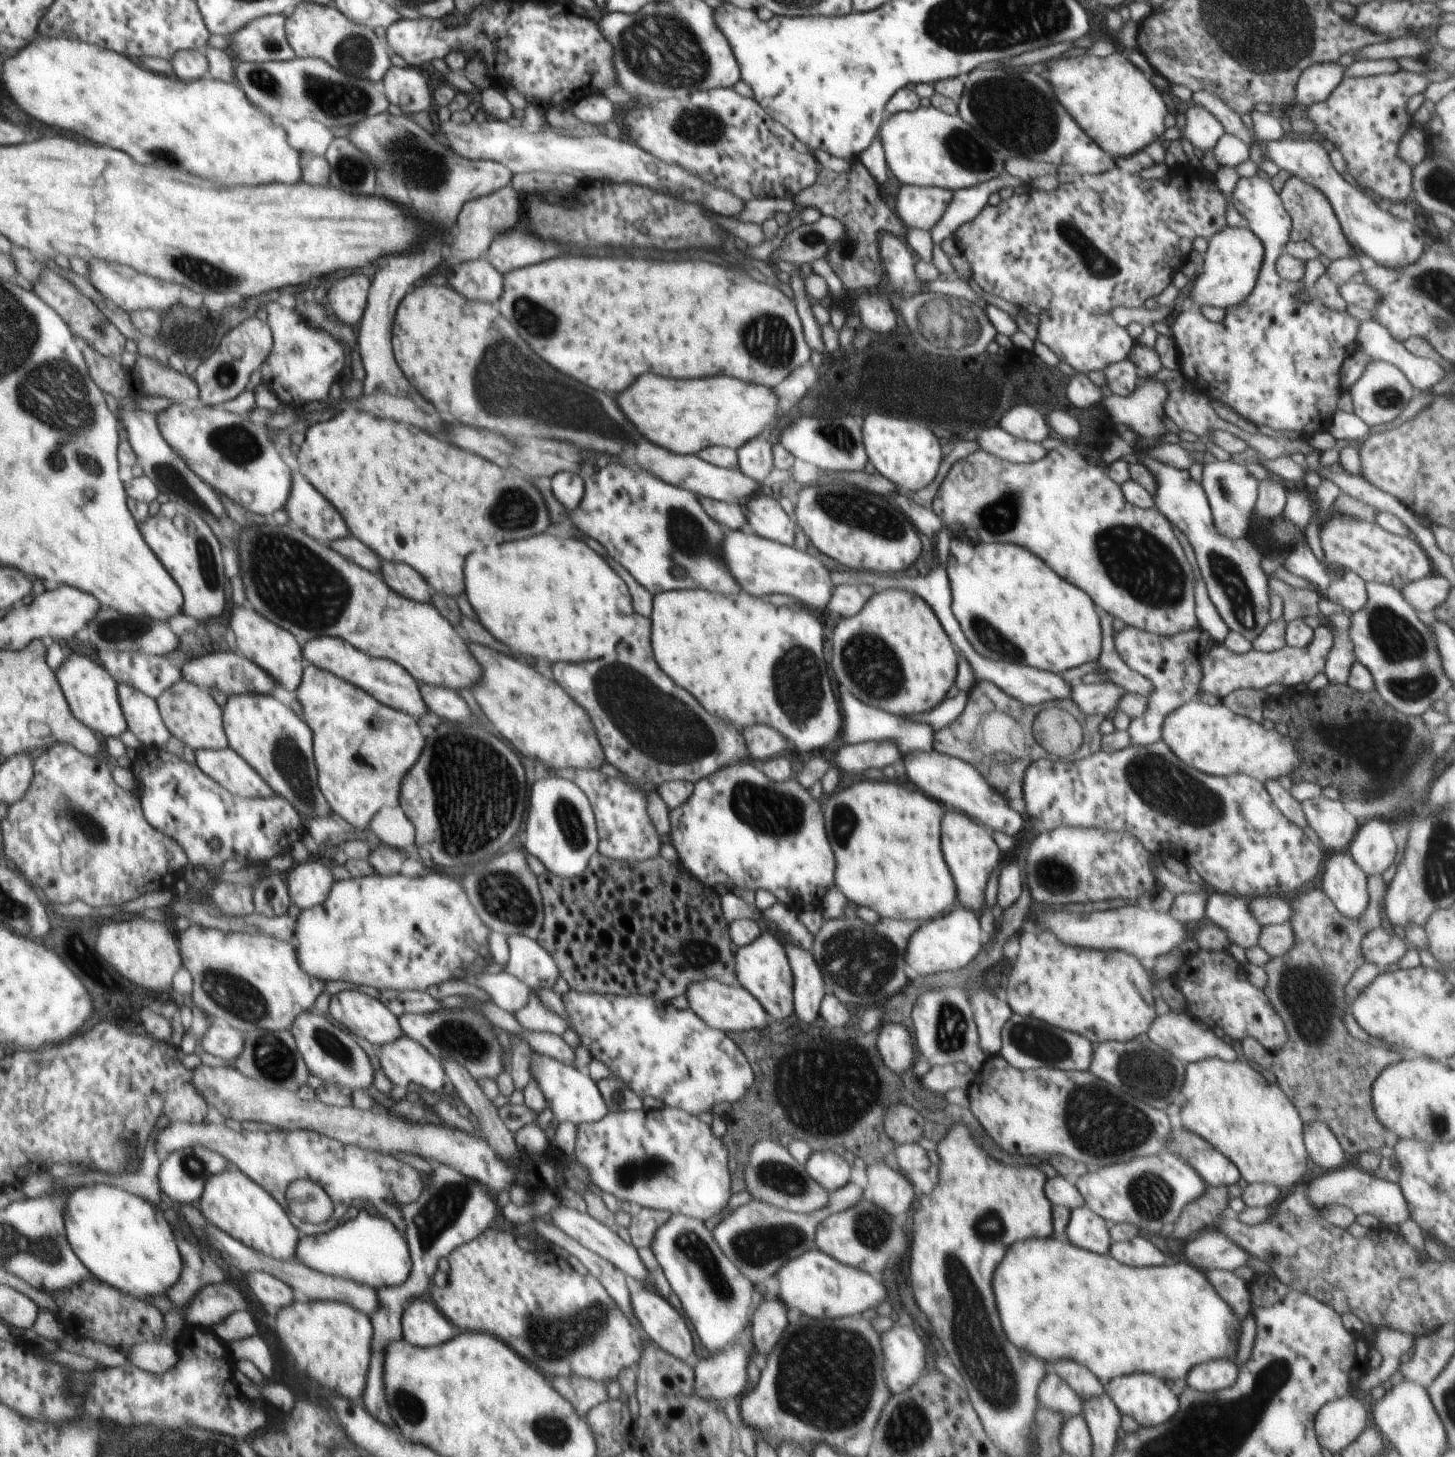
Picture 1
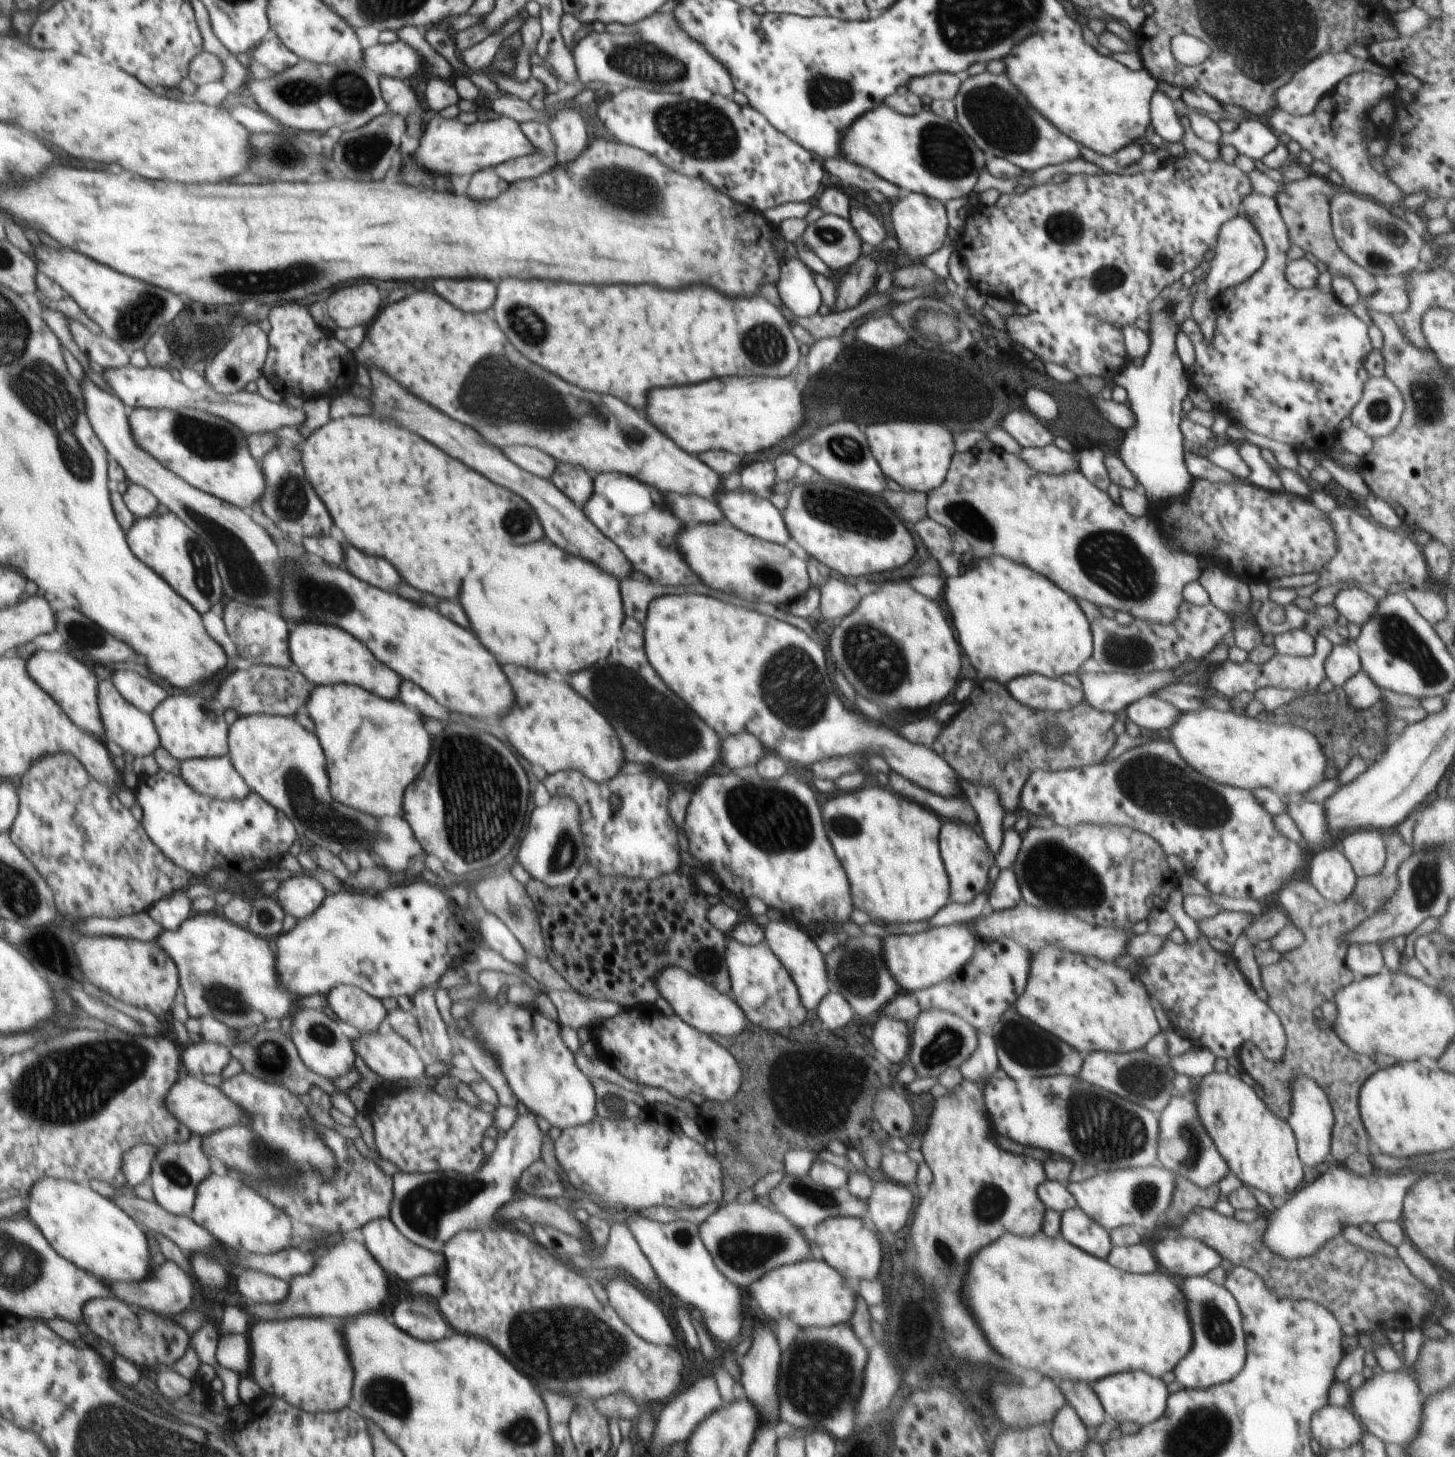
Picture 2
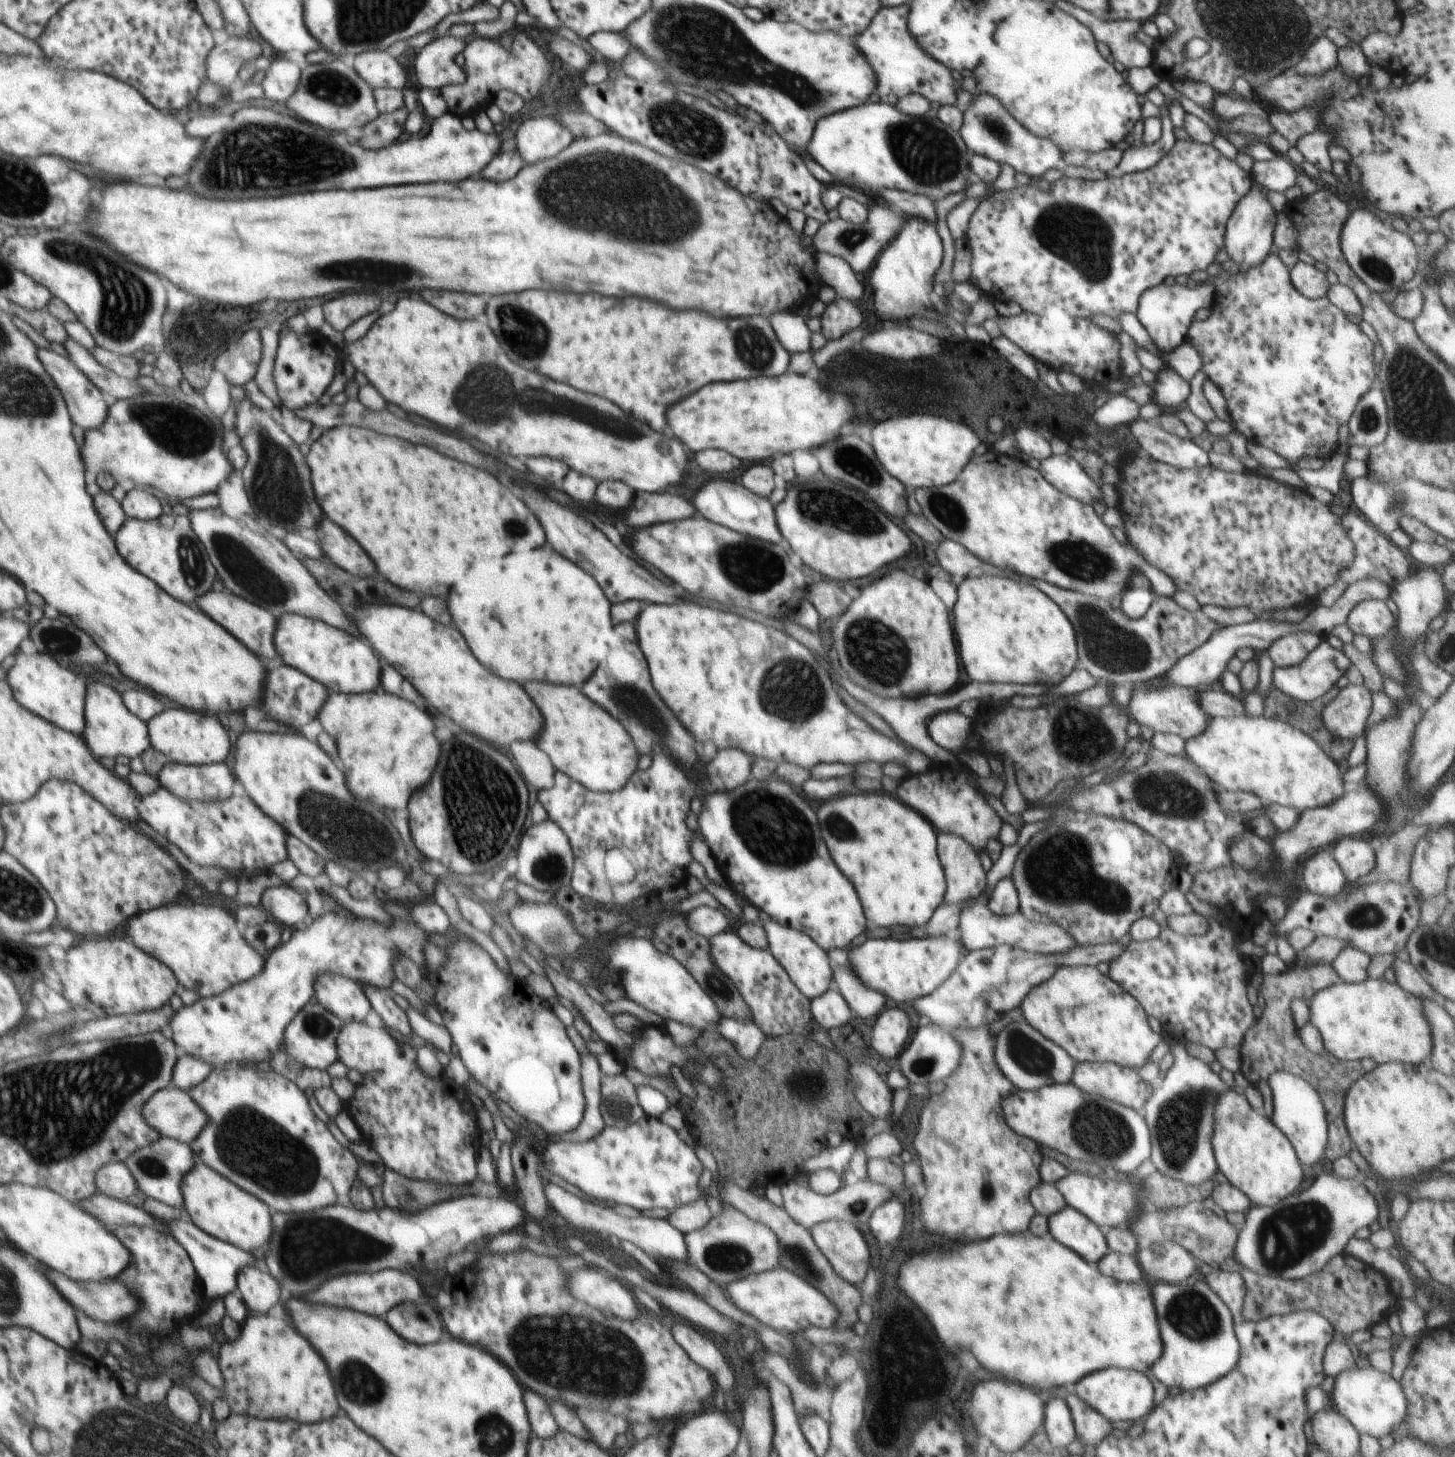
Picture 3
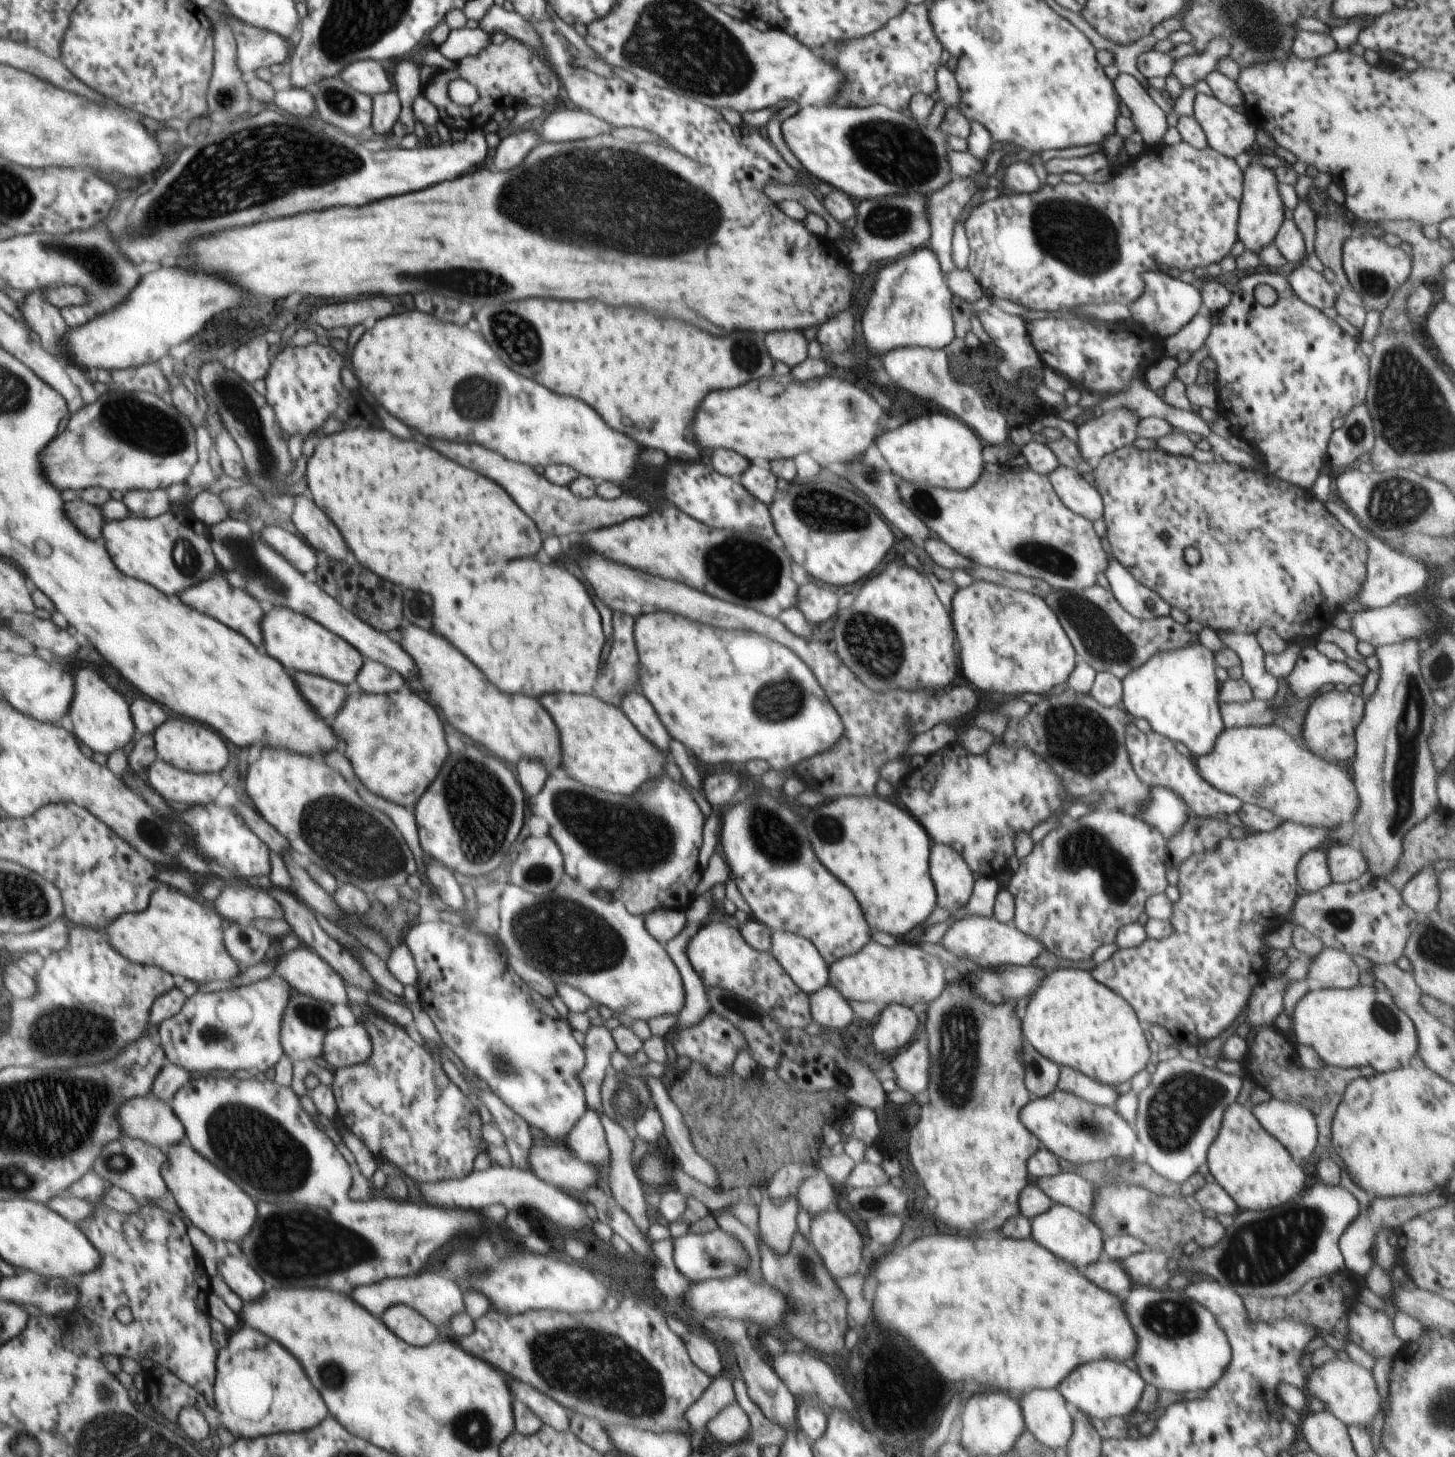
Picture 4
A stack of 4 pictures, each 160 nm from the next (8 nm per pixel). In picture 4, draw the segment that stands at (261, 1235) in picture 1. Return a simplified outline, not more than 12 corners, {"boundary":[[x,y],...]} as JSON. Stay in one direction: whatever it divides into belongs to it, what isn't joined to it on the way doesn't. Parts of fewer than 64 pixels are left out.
{"boundary":[[186,1139],[161,1174],[180,1211],[240,1245],[257,1203]]}

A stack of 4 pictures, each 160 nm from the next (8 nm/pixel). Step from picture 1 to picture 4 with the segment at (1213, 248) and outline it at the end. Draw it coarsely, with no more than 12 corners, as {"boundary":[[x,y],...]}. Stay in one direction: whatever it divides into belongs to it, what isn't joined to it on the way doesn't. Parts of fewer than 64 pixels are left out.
{"boundary":[[1243,171],[1237,233],[1258,254],[1284,222],[1275,171]]}

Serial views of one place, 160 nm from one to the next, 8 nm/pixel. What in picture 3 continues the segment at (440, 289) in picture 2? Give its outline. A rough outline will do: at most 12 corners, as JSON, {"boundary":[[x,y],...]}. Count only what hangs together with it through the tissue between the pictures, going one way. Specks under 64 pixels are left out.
{"boundary":[[458,292],[420,294],[434,308],[470,320],[484,312],[482,296]]}

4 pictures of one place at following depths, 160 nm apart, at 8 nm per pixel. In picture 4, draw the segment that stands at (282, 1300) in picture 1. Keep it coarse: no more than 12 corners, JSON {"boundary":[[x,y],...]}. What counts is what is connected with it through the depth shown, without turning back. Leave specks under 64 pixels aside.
{"boundary":[[242,1255],[217,1263],[222,1280],[244,1300],[264,1294],[262,1276]]}

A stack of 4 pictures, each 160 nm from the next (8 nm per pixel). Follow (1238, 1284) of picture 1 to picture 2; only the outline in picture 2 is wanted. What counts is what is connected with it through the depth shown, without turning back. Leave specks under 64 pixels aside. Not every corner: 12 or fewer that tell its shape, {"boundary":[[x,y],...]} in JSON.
{"boundary":[[1206,1275],[1177,1281],[1193,1341],[1185,1389],[1232,1380],[1246,1358],[1237,1300]]}

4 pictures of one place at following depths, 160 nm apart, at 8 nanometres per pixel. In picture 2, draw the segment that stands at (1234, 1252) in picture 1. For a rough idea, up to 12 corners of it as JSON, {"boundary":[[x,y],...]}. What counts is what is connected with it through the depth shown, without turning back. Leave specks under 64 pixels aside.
{"boundary":[[1181,1236],[1155,1242],[1161,1270],[1178,1279],[1206,1275],[1222,1257]]}

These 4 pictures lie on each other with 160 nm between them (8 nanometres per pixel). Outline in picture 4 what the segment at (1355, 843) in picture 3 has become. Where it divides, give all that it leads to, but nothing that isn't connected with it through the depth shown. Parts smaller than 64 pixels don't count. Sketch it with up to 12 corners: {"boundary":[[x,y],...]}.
{"boundary":[[1332,841],[1325,848],[1331,879],[1358,880],[1368,872],[1359,850]]}

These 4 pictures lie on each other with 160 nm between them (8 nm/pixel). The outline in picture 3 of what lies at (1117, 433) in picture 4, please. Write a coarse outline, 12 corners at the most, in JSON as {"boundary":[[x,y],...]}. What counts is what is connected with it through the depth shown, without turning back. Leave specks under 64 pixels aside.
{"boundary":[[1126,395],[1110,397],[1092,420],[1102,430],[1140,419],[1140,406]]}

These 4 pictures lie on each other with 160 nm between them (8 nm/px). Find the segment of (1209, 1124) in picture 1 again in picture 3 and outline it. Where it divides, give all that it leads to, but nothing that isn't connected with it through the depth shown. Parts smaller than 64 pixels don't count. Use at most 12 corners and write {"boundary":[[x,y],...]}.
{"boundary":[[1234,1088],[1218,1094],[1217,1170],[1274,1206],[1304,1172],[1293,1144]]}

